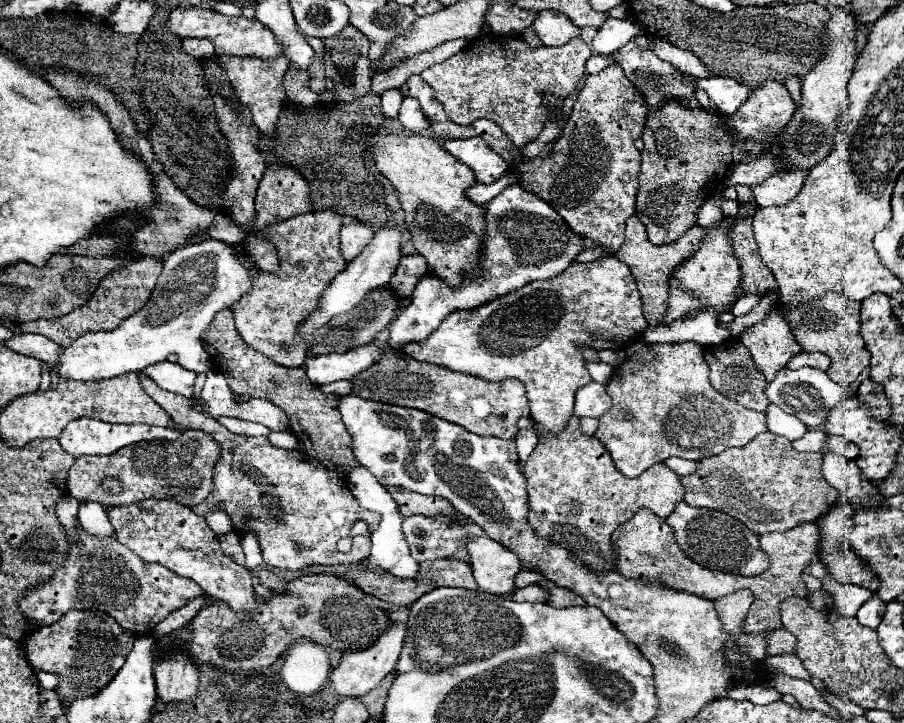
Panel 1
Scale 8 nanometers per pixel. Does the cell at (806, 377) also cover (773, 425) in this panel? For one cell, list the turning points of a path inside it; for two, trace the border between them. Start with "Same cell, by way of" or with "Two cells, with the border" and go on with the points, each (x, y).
Two cells, with the border (771, 403), (782, 408), (784, 412), (799, 418), (807, 426), (807, 429)

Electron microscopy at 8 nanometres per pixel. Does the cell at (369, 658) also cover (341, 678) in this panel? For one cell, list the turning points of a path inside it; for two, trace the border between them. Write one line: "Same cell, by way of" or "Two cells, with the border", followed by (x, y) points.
Same cell, by way of (358, 670)

